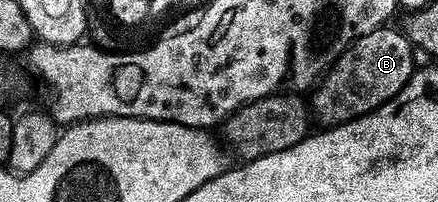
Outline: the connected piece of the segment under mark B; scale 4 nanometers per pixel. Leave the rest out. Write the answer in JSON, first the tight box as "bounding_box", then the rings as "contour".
{"bounding_box":[309,27,416,125],"contour":[[[391,27],[378,28],[356,40],[318,81],[315,97],[310,97],[309,104],[314,115],[324,120],[324,125],[345,124],[359,116],[366,116],[392,100],[416,72],[416,49],[407,39],[406,31],[399,29],[398,32]]]}

